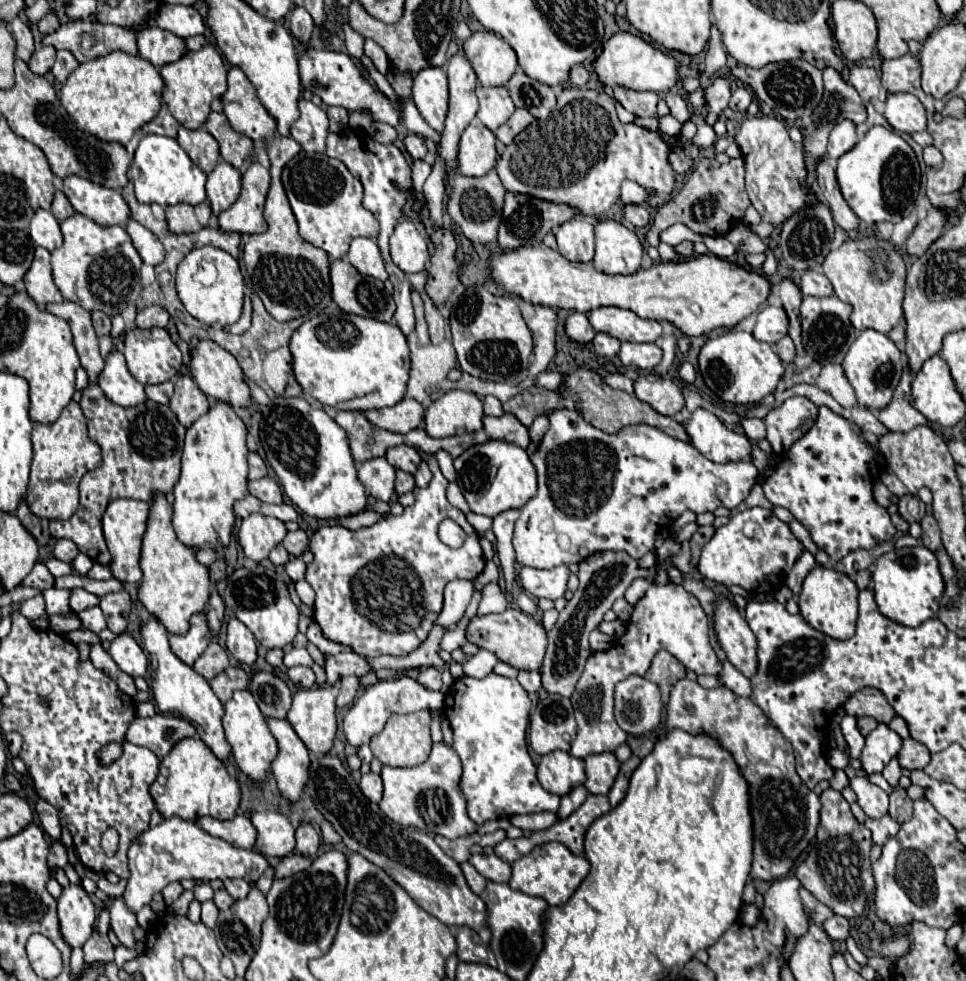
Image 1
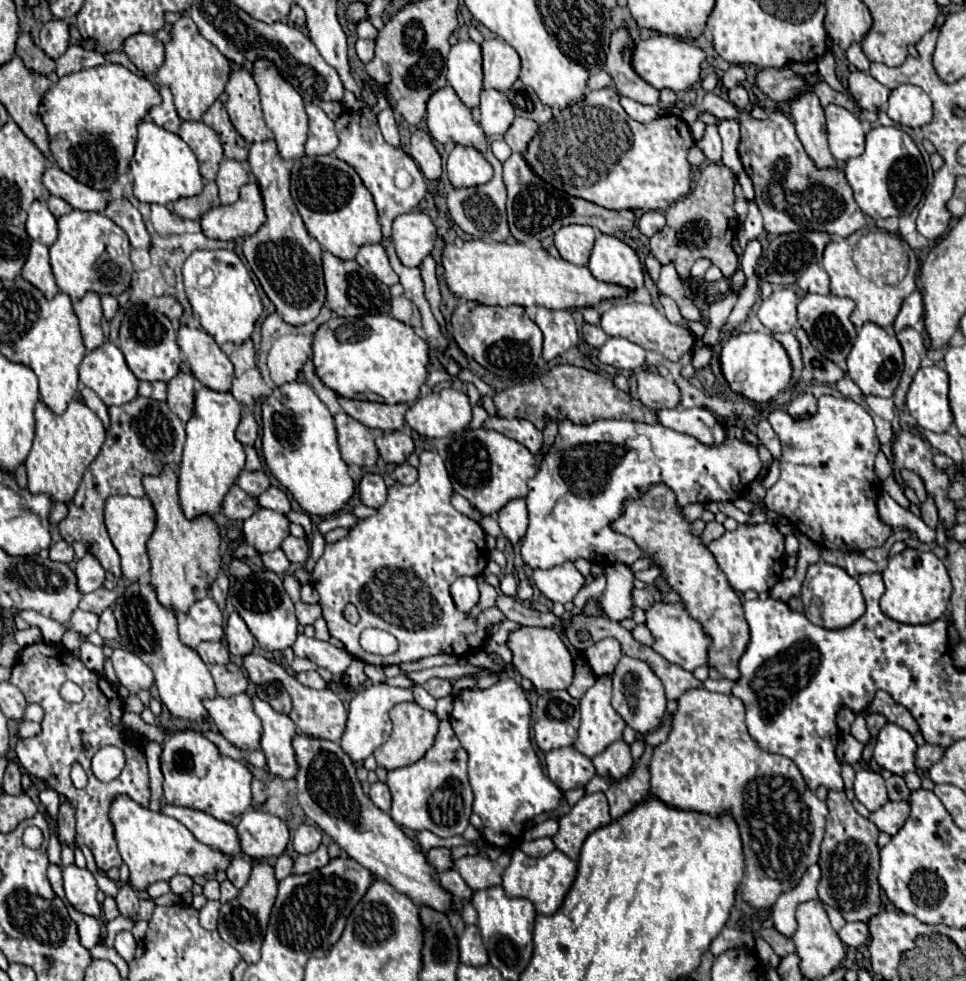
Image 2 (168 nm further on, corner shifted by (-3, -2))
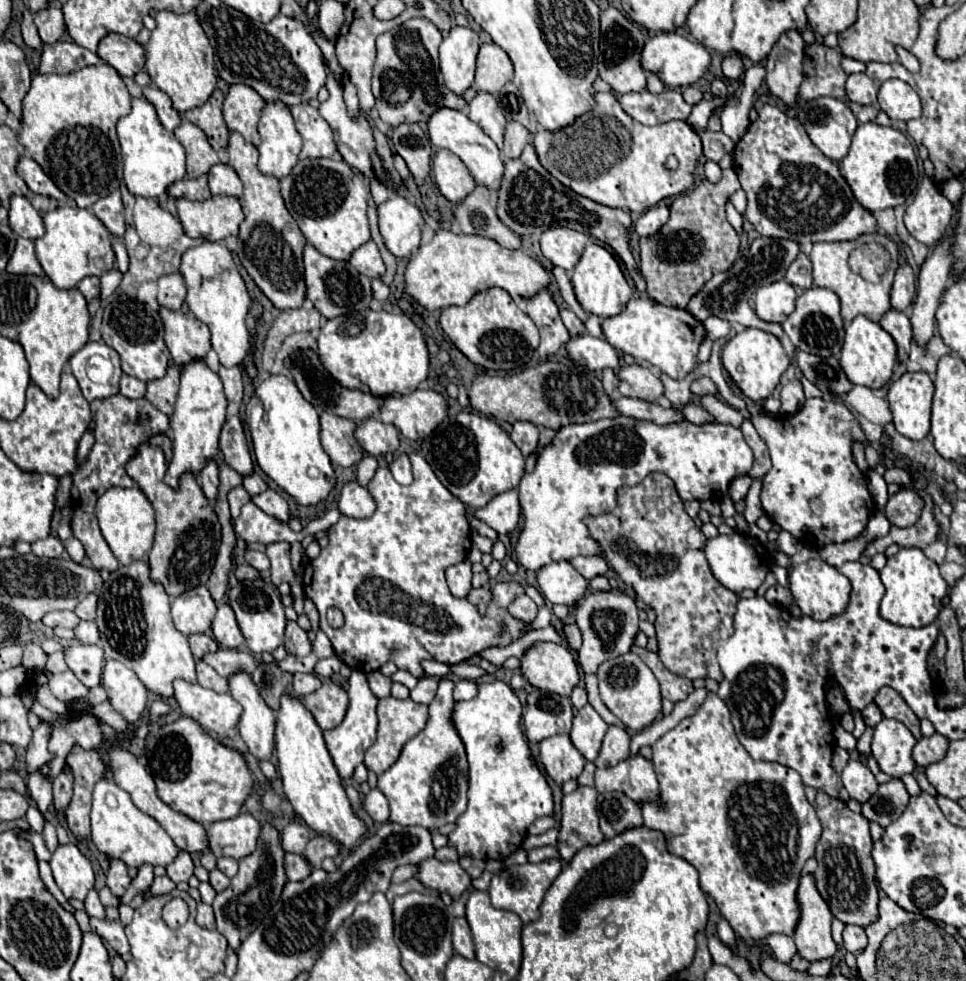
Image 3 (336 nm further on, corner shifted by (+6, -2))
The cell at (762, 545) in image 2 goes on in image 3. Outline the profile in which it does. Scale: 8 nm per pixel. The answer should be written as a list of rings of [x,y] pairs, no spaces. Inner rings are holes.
[[[733,532],[729,536],[717,536],[707,540],[705,544],[705,556],[709,560],[709,566],[713,570],[713,576],[731,592],[739,594],[745,588],[757,590],[761,586],[761,582],[765,580],[765,574],[769,572],[769,562],[771,556],[767,554],[765,546],[759,544],[757,540],[751,540],[747,534],[743,532]]]

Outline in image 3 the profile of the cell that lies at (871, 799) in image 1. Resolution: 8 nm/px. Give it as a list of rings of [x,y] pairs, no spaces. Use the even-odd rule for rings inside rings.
[[[849,760],[849,764],[845,766],[843,774],[841,774],[843,786],[849,792],[849,796],[853,800],[857,800],[859,804],[865,804],[877,790],[877,780],[871,774],[871,770],[863,764],[863,760]]]

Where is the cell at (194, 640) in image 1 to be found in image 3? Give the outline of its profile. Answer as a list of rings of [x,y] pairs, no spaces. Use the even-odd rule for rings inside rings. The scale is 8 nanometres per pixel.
[[[205,586],[183,592],[171,602],[175,628],[185,634],[207,634],[215,618],[215,602]]]

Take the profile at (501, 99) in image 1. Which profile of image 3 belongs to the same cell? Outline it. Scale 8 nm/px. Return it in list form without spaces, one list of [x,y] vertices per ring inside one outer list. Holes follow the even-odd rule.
[[[477,92],[477,96],[469,102],[469,114],[475,124],[481,126],[481,130],[501,146],[503,132],[505,132],[505,116],[499,110],[497,100],[487,92]]]

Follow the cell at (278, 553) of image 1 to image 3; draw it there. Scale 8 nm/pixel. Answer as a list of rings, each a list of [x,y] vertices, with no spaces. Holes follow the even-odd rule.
[[[247,550],[247,552],[245,552],[245,560],[247,560],[247,564],[251,564],[253,568],[257,568],[257,570],[261,570],[261,572],[265,572],[265,570],[271,568],[271,562],[269,562],[269,558],[267,558],[265,552]]]

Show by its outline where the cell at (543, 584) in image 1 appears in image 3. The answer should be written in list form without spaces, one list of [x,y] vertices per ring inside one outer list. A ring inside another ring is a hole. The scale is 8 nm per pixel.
[[[551,562],[537,572],[537,584],[541,594],[551,604],[573,606],[587,594],[589,582],[573,568],[571,562]]]

